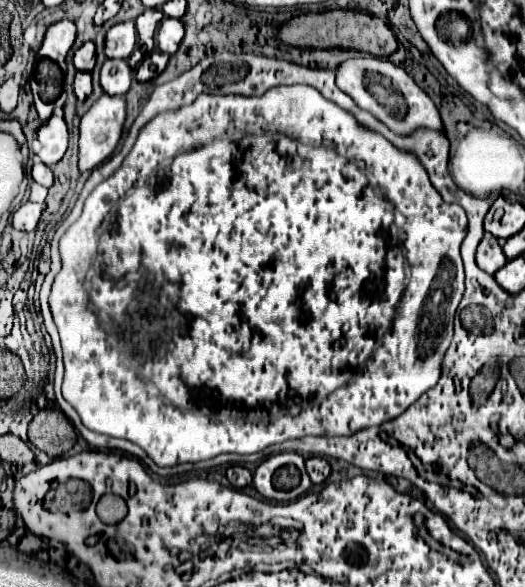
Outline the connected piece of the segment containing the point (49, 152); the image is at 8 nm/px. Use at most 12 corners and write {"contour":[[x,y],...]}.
{"contour":[[61,101],[37,129],[37,155],[51,167],[65,155],[69,133]]}

